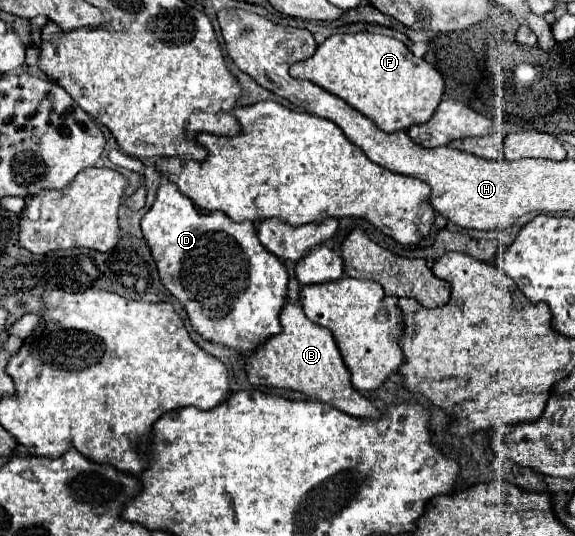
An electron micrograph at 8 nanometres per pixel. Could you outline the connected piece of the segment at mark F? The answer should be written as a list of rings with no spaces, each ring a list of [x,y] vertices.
[[[369,32],[329,36],[309,60],[291,66],[291,76],[311,80],[321,88],[325,88],[327,92],[343,98],[363,116],[371,118],[383,132],[409,130],[413,124],[427,122],[437,110],[443,96],[443,78],[431,64],[427,64],[423,58],[413,56],[403,42],[383,34],[369,34]]]

